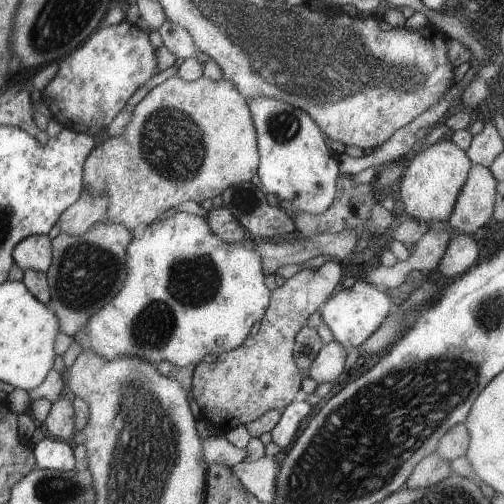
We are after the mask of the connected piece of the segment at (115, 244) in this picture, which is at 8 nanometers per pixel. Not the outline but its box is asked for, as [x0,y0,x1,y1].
[45,222,134,337]

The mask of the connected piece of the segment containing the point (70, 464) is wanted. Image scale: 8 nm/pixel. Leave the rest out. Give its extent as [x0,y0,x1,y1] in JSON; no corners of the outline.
[34,435,74,471]

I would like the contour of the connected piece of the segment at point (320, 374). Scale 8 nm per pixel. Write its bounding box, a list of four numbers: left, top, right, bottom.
[304,340,349,385]

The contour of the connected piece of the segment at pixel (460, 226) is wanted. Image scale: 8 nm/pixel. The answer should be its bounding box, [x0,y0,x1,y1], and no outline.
[447,164,498,235]

